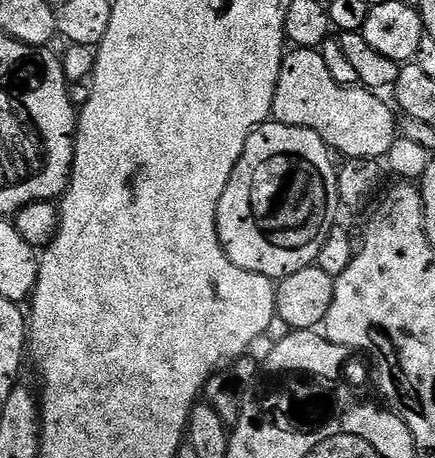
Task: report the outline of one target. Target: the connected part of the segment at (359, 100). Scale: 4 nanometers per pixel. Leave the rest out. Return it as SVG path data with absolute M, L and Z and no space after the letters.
M296 48L289 51L282 62L282 70L278 74L278 86L274 90L271 119L277 124L314 130L324 139L324 143L333 153L341 152L344 158L379 161L387 157L390 146L394 146L398 138L398 116L393 105L389 101L388 104L382 97L367 92L364 86L347 88L334 82L334 78L330 78L330 70L326 70L326 62L320 57L317 49Z

